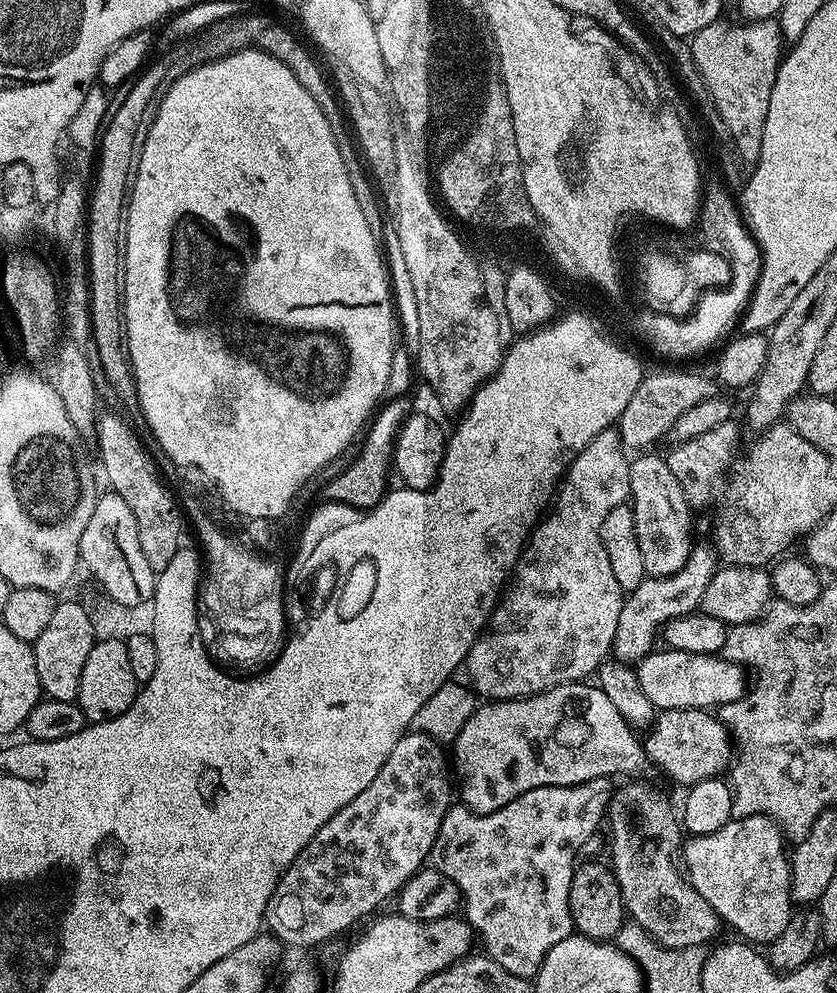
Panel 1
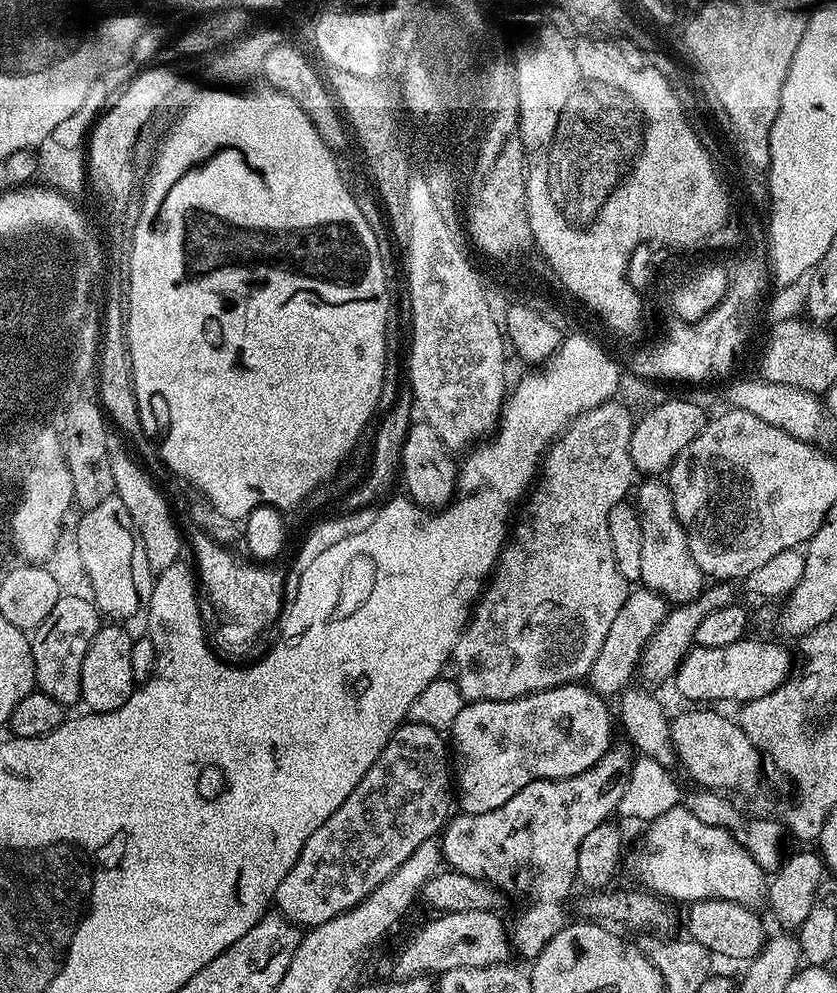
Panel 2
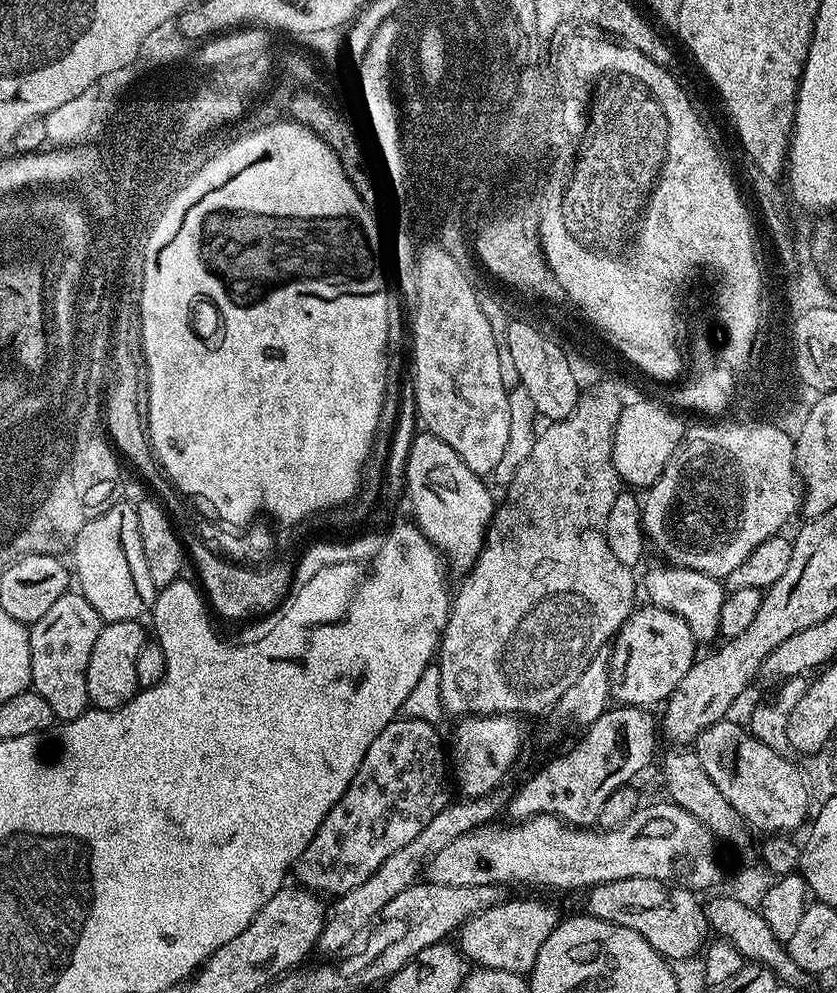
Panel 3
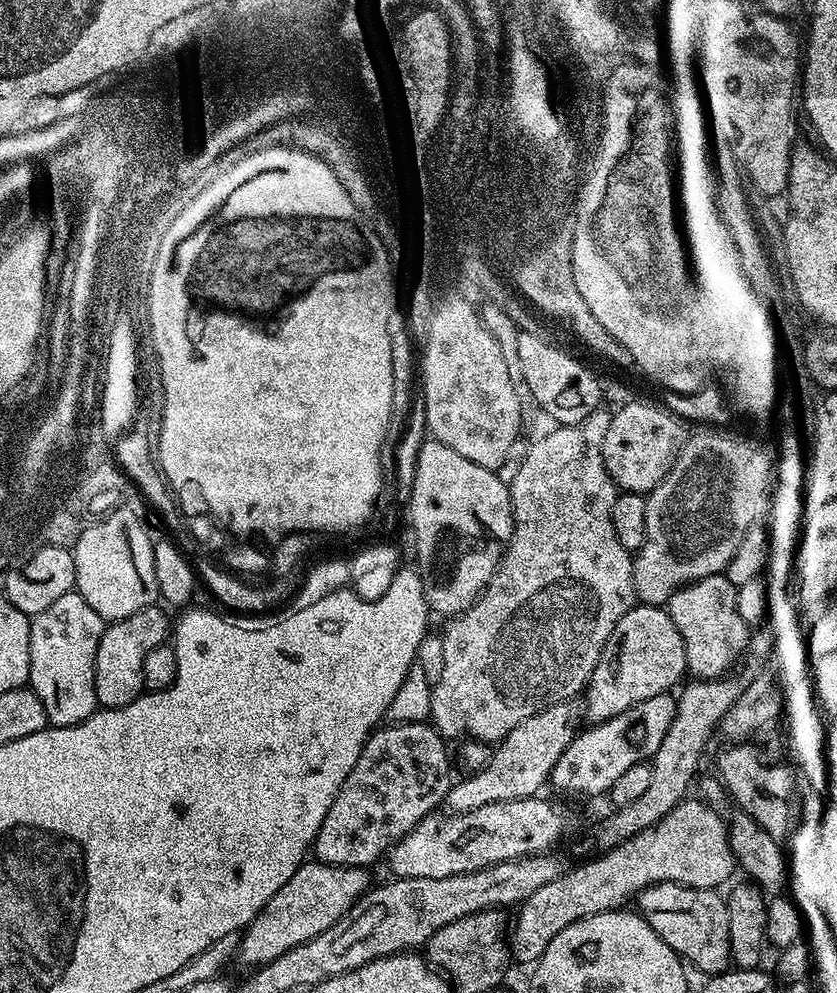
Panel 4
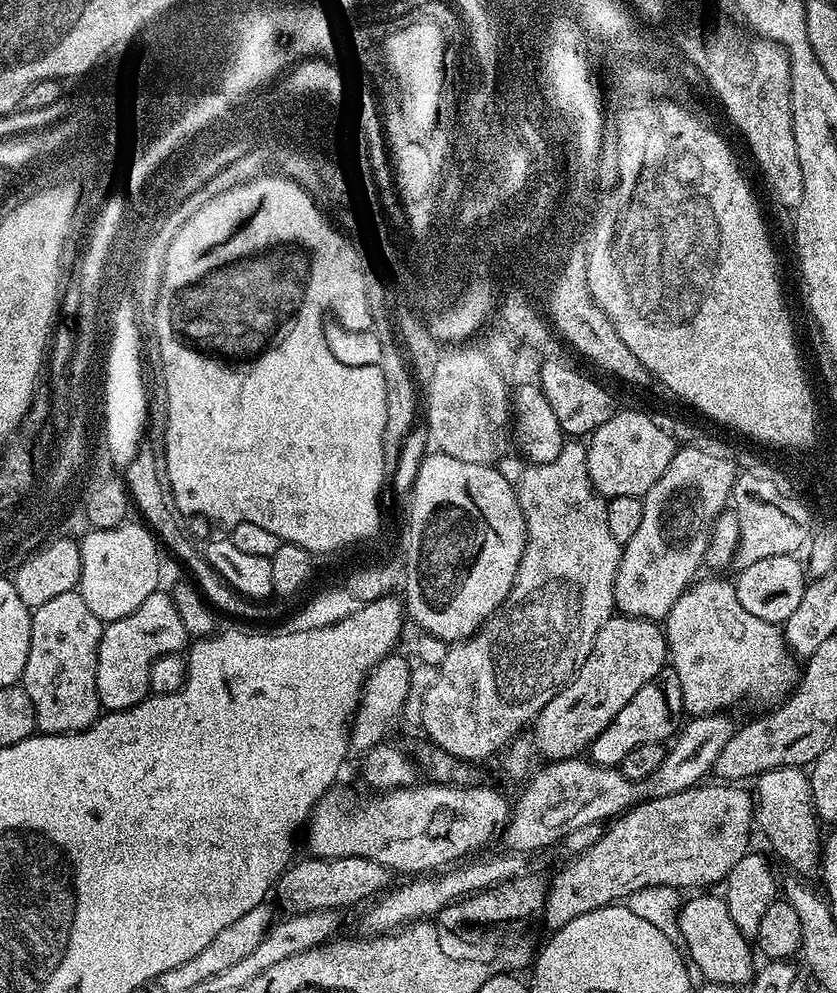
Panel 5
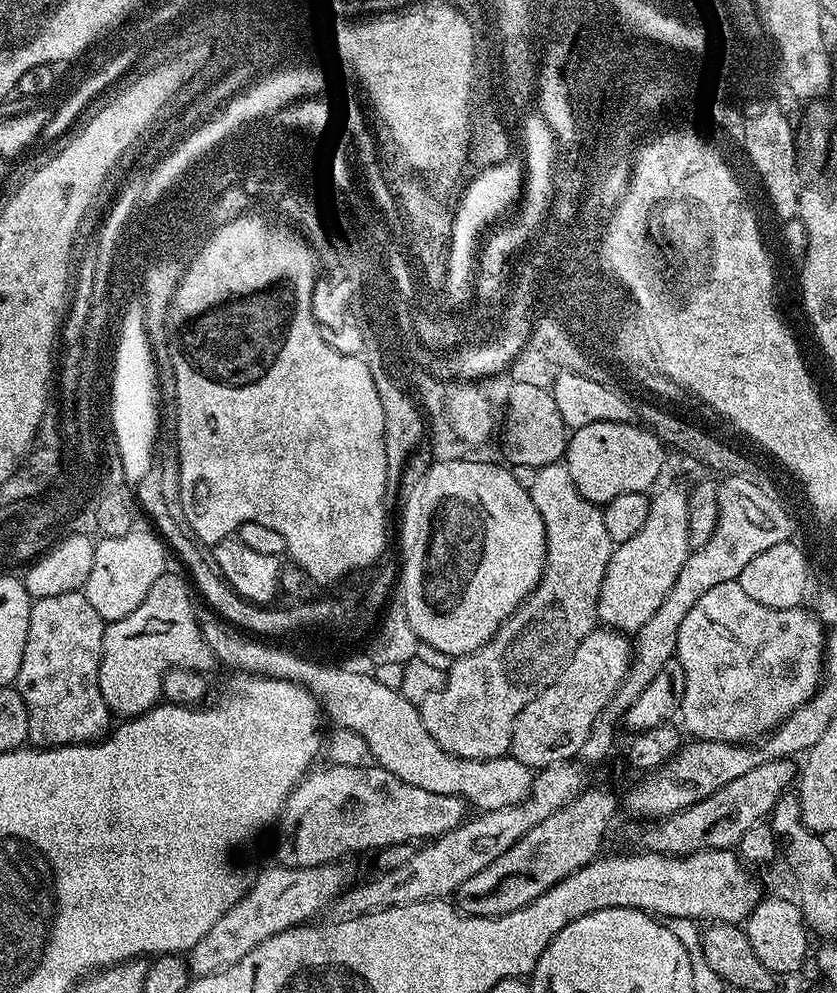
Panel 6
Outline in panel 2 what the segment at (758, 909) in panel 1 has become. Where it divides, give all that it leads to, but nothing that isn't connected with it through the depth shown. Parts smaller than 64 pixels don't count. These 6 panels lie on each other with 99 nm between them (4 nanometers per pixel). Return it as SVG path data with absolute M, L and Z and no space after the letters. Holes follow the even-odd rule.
M677 806L662 814L647 825L640 845L629 851L626 856L626 868L641 880L647 891L669 901L684 900L695 902L698 900L725 900L738 902L747 908L755 909L756 904L763 905L768 894L769 877L754 862L747 850L735 835L718 826L708 826L701 819L696 818L685 806Z

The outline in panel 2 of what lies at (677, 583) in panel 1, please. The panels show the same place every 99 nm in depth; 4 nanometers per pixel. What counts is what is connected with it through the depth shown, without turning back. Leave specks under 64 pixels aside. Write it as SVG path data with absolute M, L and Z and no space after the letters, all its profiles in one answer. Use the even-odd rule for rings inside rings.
M643 586L629 591L626 602L622 602L622 610L618 610L610 630L606 630L606 642L602 642L602 650L598 650L598 658L594 658L594 666L586 677L593 692L603 698L616 698L625 688L633 683L632 675L637 675L640 666L640 655L643 654L648 640L654 630L668 617L670 604L658 592L651 592Z

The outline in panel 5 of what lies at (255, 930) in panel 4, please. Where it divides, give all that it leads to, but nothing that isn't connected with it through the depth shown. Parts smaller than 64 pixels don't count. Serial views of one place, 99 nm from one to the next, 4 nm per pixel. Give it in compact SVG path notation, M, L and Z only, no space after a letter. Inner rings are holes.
M347 856L329 860L307 859L297 859L291 866L285 868L280 879L276 881L274 896L280 899L285 913L313 912L327 908L345 910L344 908L358 903L359 900L367 901L381 895L394 880L394 873L389 868L382 866L382 862L370 862L370 858Z

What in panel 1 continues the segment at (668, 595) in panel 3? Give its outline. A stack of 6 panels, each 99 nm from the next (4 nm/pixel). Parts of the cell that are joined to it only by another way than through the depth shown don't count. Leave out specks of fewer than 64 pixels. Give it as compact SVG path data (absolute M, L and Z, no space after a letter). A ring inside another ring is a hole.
M640 454L630 464L630 507L634 514L634 530L642 550L642 566L648 576L669 576L686 566L694 545L692 515L686 494L674 478L667 459L661 456Z

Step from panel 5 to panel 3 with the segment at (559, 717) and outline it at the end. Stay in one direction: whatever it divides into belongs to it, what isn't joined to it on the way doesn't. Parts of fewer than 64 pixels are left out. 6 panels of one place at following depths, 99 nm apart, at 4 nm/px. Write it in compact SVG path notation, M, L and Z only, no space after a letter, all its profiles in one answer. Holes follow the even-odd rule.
M647 606L637 607L628 620L620 627L620 631L614 637L614 643L610 651L610 667L612 669L612 696L624 706L653 706L667 701L669 694L686 678L686 671L696 661L694 647L696 641L689 624L678 614L668 612L664 608Z

